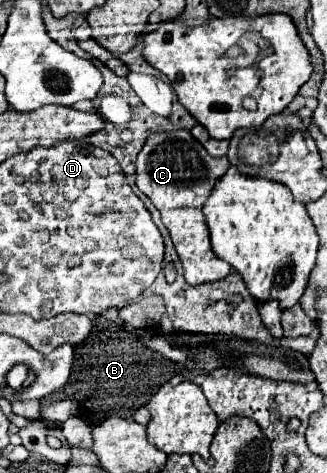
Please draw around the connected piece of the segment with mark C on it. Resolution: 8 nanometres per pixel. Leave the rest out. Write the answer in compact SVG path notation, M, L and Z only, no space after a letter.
M189 130L173 132L155 132L147 138L143 150L137 156L135 164L135 182L137 188L155 204L161 212L161 220L167 226L179 260L185 270L185 280L191 286L215 282L225 278L231 272L231 266L217 258L209 244L209 230L203 218L203 204L209 198L213 182L225 174L229 168L227 156L213 158L207 150L191 136Z

